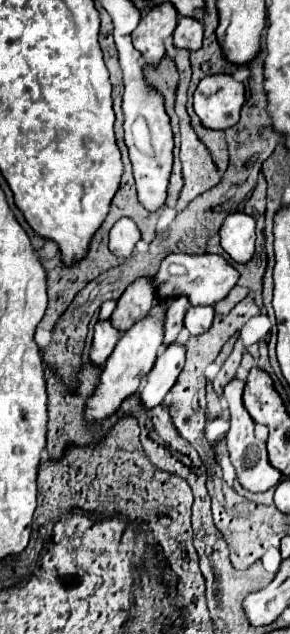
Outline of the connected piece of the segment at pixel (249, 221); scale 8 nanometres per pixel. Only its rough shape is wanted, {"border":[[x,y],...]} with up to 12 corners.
{"border":[[231,212],[219,238],[235,262],[255,252],[255,218]]}

